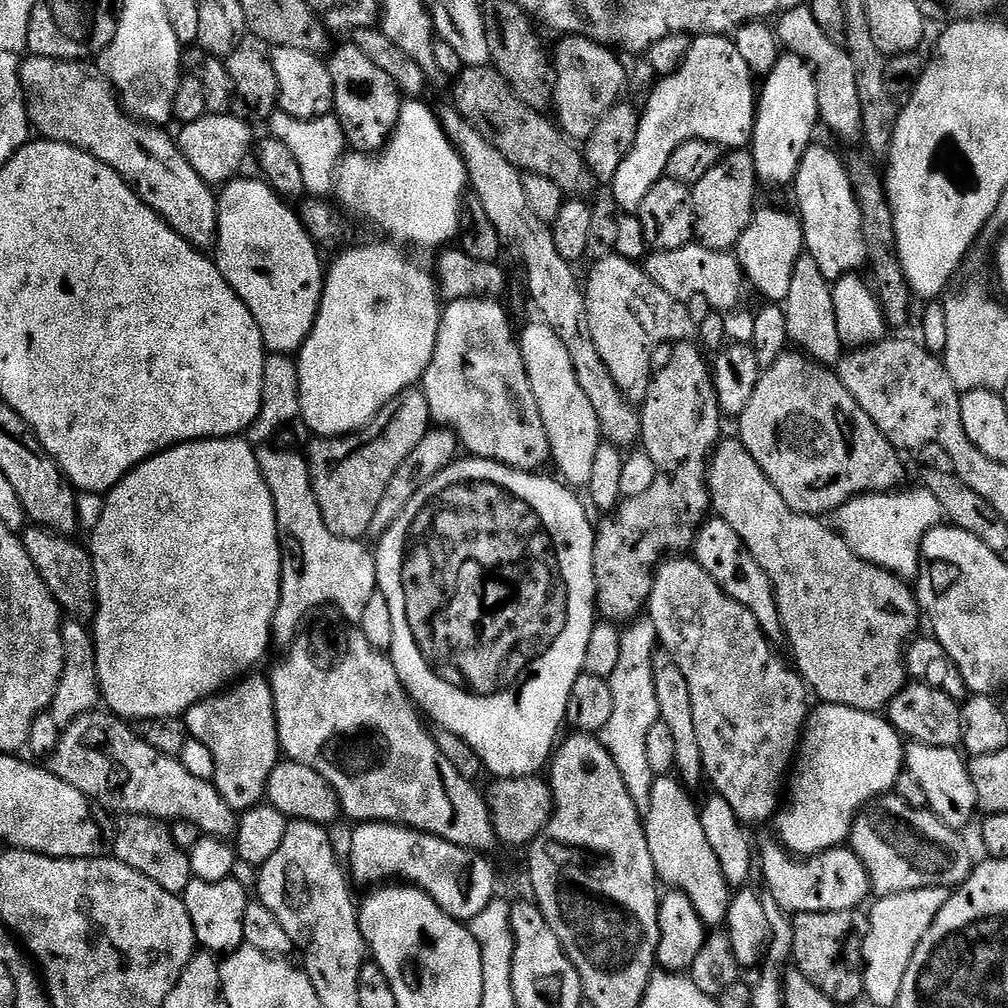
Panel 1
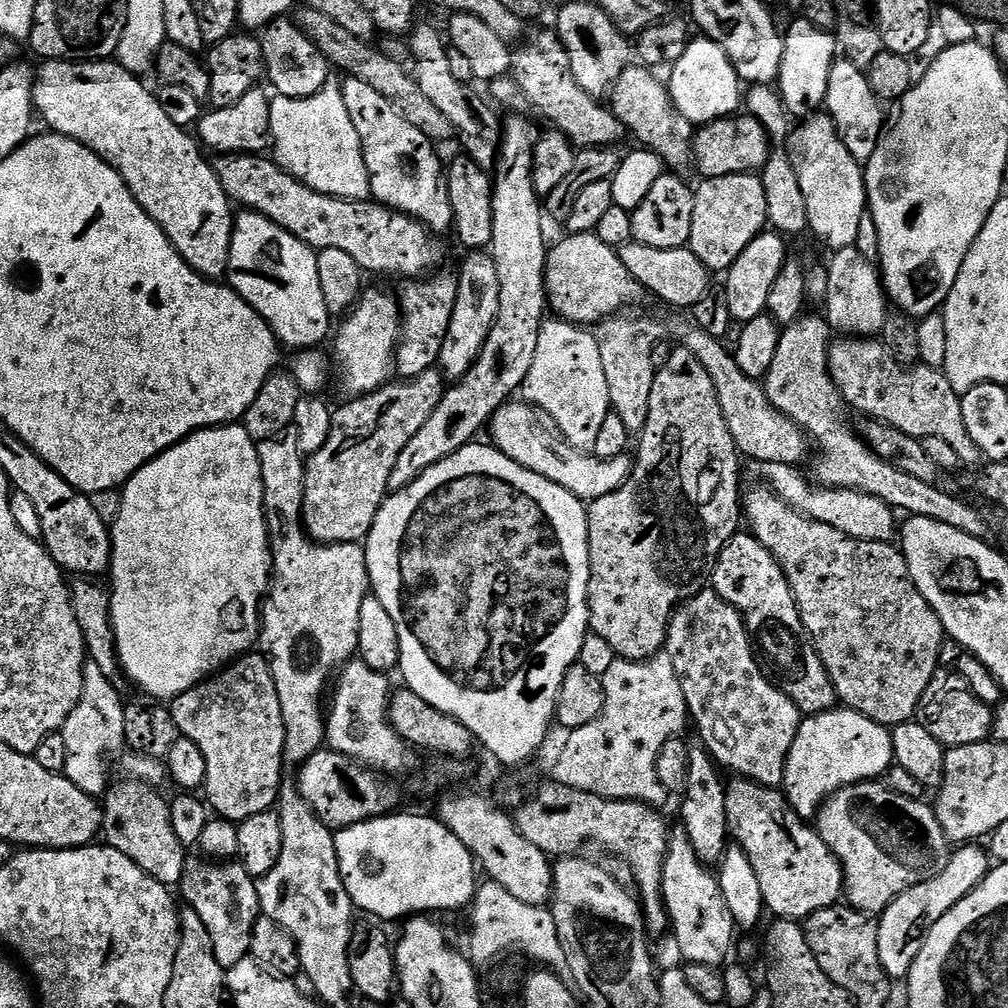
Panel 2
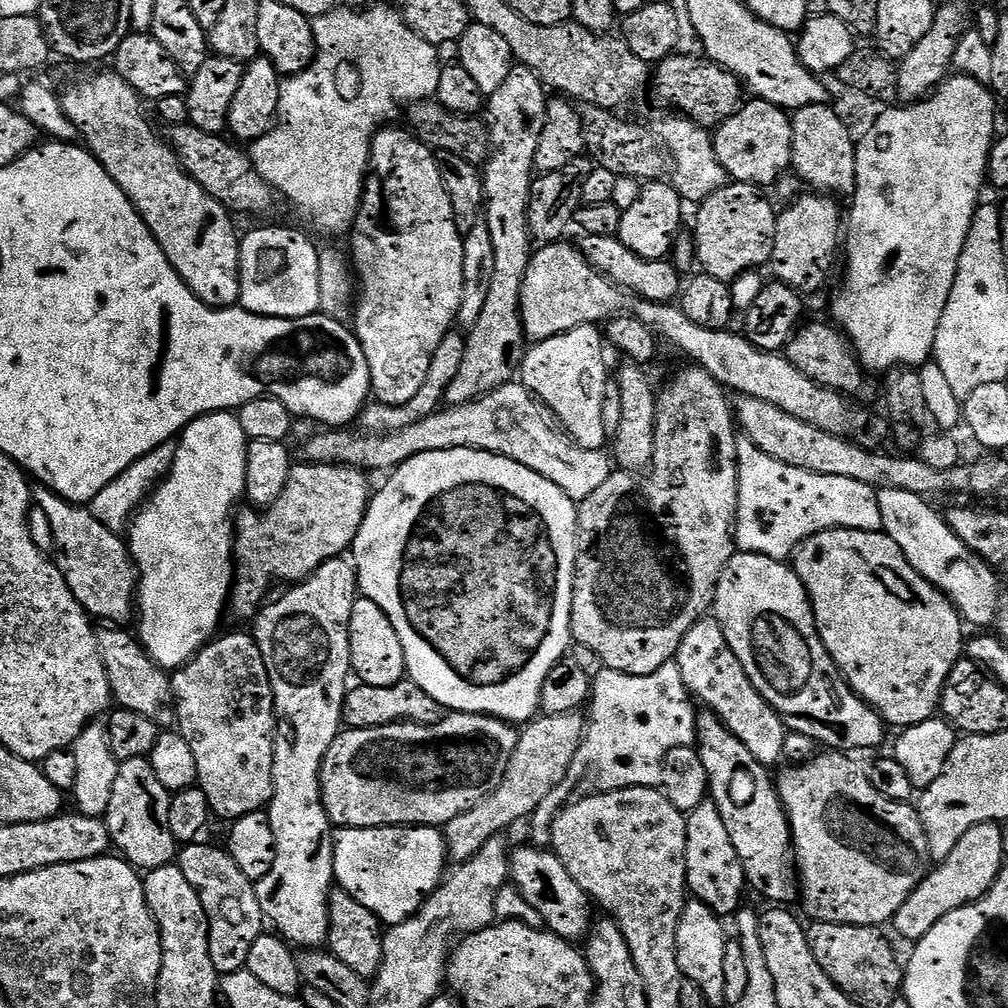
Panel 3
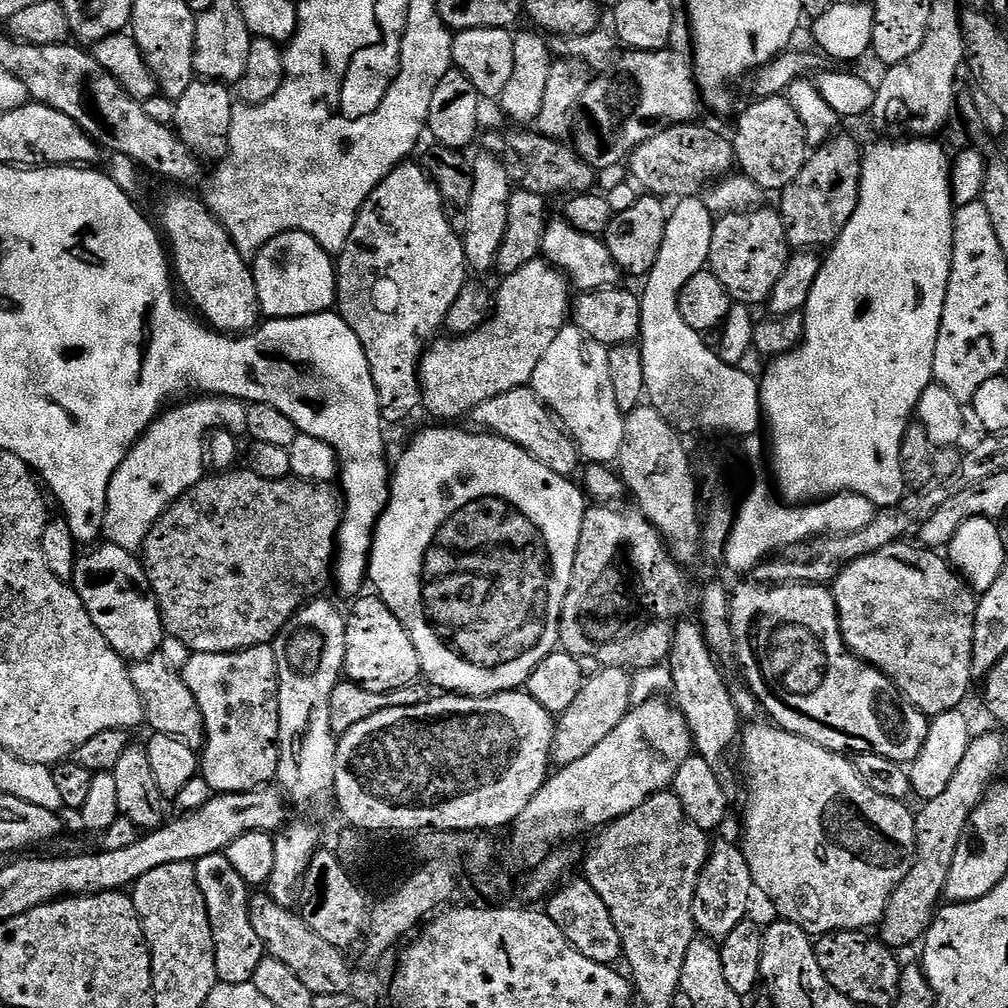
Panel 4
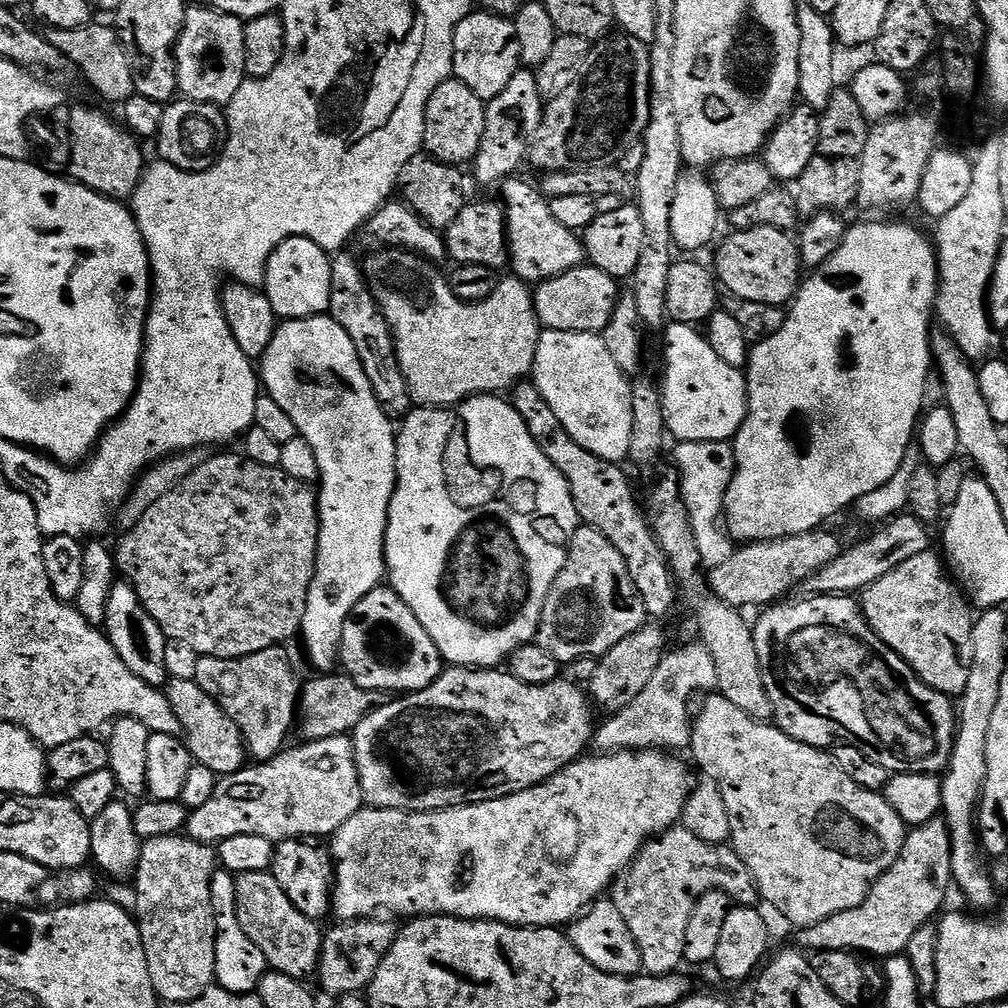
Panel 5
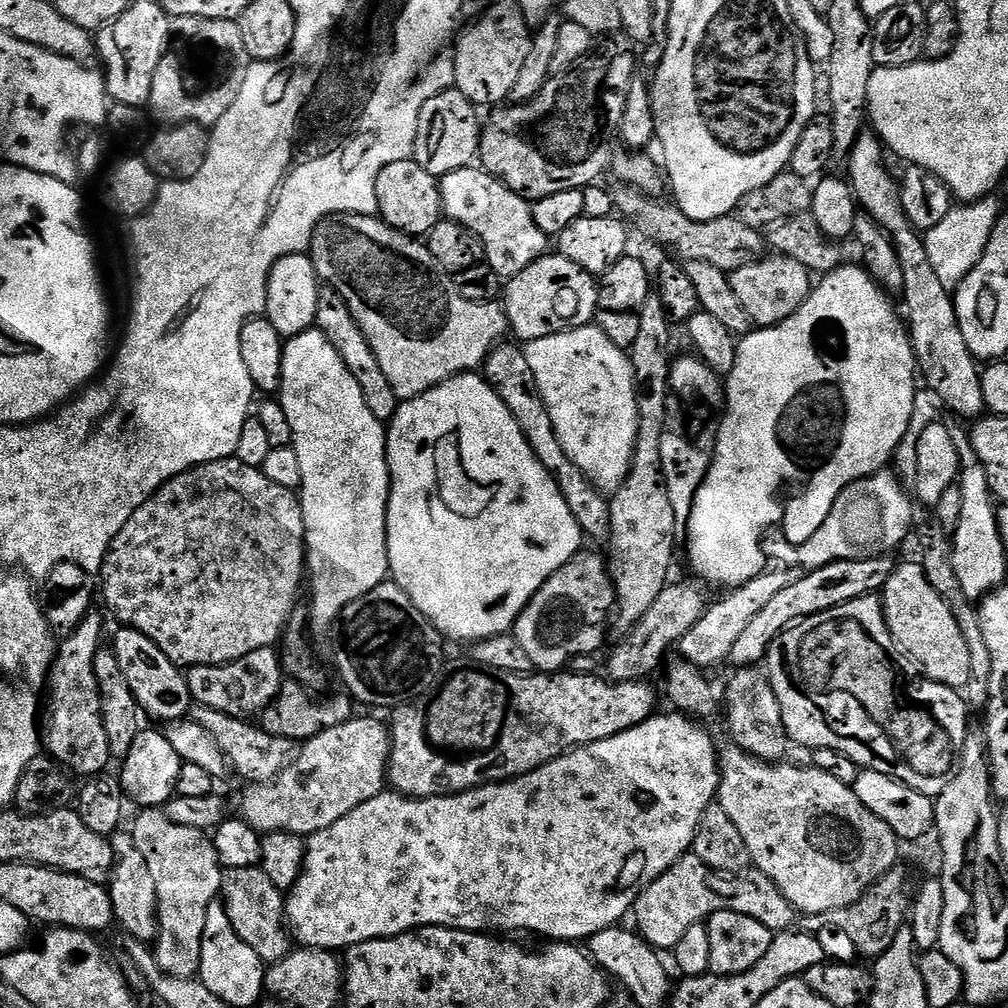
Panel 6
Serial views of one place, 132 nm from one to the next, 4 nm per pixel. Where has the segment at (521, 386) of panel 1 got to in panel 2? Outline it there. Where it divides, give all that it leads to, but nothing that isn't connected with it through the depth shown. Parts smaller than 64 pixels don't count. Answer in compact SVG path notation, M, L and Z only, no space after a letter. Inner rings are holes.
M472 250L467 255L458 271L458 298L454 302L454 314L450 318L438 361L439 371L452 382L461 380L470 370L498 314L498 270L494 267L491 251Z

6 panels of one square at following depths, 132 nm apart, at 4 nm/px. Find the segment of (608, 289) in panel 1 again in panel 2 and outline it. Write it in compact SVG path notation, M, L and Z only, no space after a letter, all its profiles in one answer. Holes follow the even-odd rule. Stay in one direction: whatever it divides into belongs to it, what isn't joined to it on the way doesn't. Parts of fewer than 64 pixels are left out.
M617 314L595 325L594 335L601 355L602 371L606 374L606 390L611 411L622 418L622 426L630 434L643 432L648 417L647 403L636 404L636 388L647 389L651 385L654 369L651 354L654 346L665 339L664 324L656 316L628 316ZM695 323L680 324L676 328L676 336L681 345L693 349L696 356L706 366L706 374L714 382L714 390L718 394L718 406L722 406L722 418L730 426L730 434L734 438L741 457L757 460L760 466L768 463L784 463L795 466L802 465L810 452L808 434L801 430L786 414L782 414L770 402L764 392L764 385L759 380L751 380L742 370L738 370L735 355L724 349L723 339L706 334L706 330L697 328Z

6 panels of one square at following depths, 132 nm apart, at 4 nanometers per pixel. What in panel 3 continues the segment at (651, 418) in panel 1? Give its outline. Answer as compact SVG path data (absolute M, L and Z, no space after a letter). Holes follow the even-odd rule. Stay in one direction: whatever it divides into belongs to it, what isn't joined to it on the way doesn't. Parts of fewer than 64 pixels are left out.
M687 366L664 389L660 397L654 400L656 409L656 445L652 455L654 467L649 474L637 474L623 470L613 471L612 476L590 494L590 498L579 501L576 514L576 581L572 595L572 639L577 644L594 650L604 663L605 668L621 671L622 674L644 676L654 674L660 666L675 661L676 651L682 646L682 638L698 621L709 615L716 602L718 582L722 570L737 551L736 511L739 508L739 464L736 461L736 439L738 425L734 419L734 408L724 395L725 389L704 368Z

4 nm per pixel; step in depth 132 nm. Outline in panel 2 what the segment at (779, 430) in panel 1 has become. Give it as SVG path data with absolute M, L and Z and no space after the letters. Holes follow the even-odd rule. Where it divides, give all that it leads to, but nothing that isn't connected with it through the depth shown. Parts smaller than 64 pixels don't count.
M823 315L799 316L781 331L778 350L774 350L774 362L770 362L770 370L762 381L772 405L806 432L815 451L816 448L820 451L815 483L825 488L864 492L881 499L897 513L934 518L934 522L954 526L954 530L962 530L962 534L987 537L988 528L974 505L943 492L943 487L921 482L911 474L890 466L872 452L855 427L851 428L844 421L846 405L828 369L828 349L833 340L833 328Z

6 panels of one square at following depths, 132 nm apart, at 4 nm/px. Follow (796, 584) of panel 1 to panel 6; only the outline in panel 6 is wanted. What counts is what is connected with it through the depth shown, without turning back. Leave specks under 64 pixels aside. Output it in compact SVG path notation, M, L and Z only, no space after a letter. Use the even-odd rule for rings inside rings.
M923 563L893 567L892 575L882 589L882 603L884 617L897 648L917 664L915 667L921 673L934 682L957 690L967 688L972 680L970 646L966 646L966 638L962 638L958 618L954 618L942 594L930 586Z

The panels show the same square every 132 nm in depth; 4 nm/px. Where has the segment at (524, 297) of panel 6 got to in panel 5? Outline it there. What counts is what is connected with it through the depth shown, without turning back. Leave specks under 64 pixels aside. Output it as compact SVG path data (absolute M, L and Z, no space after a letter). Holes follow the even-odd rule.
M581 266L558 278L543 280L534 288L534 306L541 329L550 332L603 333L610 318L614 318L614 310L622 295L620 288L613 276L591 266Z

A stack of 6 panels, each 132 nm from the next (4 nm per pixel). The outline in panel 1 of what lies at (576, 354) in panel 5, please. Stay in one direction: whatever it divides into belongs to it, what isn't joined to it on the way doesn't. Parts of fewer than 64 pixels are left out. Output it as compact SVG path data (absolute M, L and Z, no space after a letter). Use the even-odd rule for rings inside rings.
M535 323L519 333L520 352L530 374L530 386L534 386L534 398L538 398L538 410L542 410L542 422L552 451L551 463L556 463L559 479L577 490L588 486L594 470L594 454L598 454L602 442L598 414L594 414L590 398L582 394L570 354L566 354L566 346L562 346L558 334L546 323Z

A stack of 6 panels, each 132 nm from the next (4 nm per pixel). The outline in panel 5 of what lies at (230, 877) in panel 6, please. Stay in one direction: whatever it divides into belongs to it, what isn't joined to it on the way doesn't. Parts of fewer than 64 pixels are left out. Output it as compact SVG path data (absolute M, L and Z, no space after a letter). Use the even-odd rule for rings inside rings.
M271 871L237 875L236 905L242 930L246 930L250 942L254 942L258 950L262 950L271 971L290 974L290 978L302 981L307 981L308 976L317 975L320 951L324 949L321 925L306 918L306 914L302 914L298 906L294 906L294 902L286 898L282 886L278 886Z

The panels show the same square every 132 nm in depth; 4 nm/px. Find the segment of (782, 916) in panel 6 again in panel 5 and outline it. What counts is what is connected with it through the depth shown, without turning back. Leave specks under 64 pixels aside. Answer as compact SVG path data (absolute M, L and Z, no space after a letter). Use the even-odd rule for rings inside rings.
M677 826L668 829L661 836L648 841L636 855L632 867L616 881L610 892L610 899L618 906L626 926L630 926L630 934L634 934L634 942L638 942L638 950L642 954L643 971L650 976L671 976L677 971L676 964L683 965L684 935L690 923L690 914L694 914L694 906L698 906L698 898L707 892L725 892L730 899L740 906L752 906L757 903L756 883L742 858L728 844L711 844L690 829Z

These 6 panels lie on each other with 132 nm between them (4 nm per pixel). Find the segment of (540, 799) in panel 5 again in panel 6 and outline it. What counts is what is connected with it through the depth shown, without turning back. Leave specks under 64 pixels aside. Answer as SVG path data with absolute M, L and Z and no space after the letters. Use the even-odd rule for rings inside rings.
M668 710L665 716L660 715L653 714L646 722L622 734L614 734L614 738L574 748L556 760L545 760L542 767L513 780L503 780L501 784L483 784L481 788L453 792L447 796L419 798L405 798L395 790L385 790L370 798L370 802L362 802L362 806L350 810L346 818L338 818L334 826L326 826L326 830L318 830L307 837L303 868L284 902L286 924L295 943L301 948L347 950L362 942L400 936L418 928L457 928L477 934L496 930L492 928L501 928L504 931L501 933L512 934L508 932L525 928L528 932L548 936L544 938L552 942L584 942L602 930L617 927L623 921L620 919L633 911L644 887L666 874L674 862L689 855L702 814L706 814L720 790L718 747L711 734L700 725L703 723L675 710Z

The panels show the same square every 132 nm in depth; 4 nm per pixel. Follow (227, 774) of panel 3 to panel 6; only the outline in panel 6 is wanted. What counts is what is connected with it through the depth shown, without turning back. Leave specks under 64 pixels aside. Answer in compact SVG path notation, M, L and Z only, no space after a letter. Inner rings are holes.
M263 648L254 650L254 654L246 654L246 658L238 658L229 664L189 667L186 679L193 701L201 708L213 708L228 716L259 717L282 691L282 660L274 653L272 648Z

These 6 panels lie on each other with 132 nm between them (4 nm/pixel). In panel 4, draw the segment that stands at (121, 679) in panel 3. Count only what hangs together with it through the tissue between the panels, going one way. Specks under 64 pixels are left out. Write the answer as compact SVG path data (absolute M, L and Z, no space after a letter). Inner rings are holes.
M163 651L155 652L150 658L135 661L130 668L134 686L144 700L147 727L152 727L155 734L166 734L178 738L178 742L186 746L203 749L206 737L202 710L190 692L190 686L186 686L181 669L177 665L175 668L171 658L164 655Z

